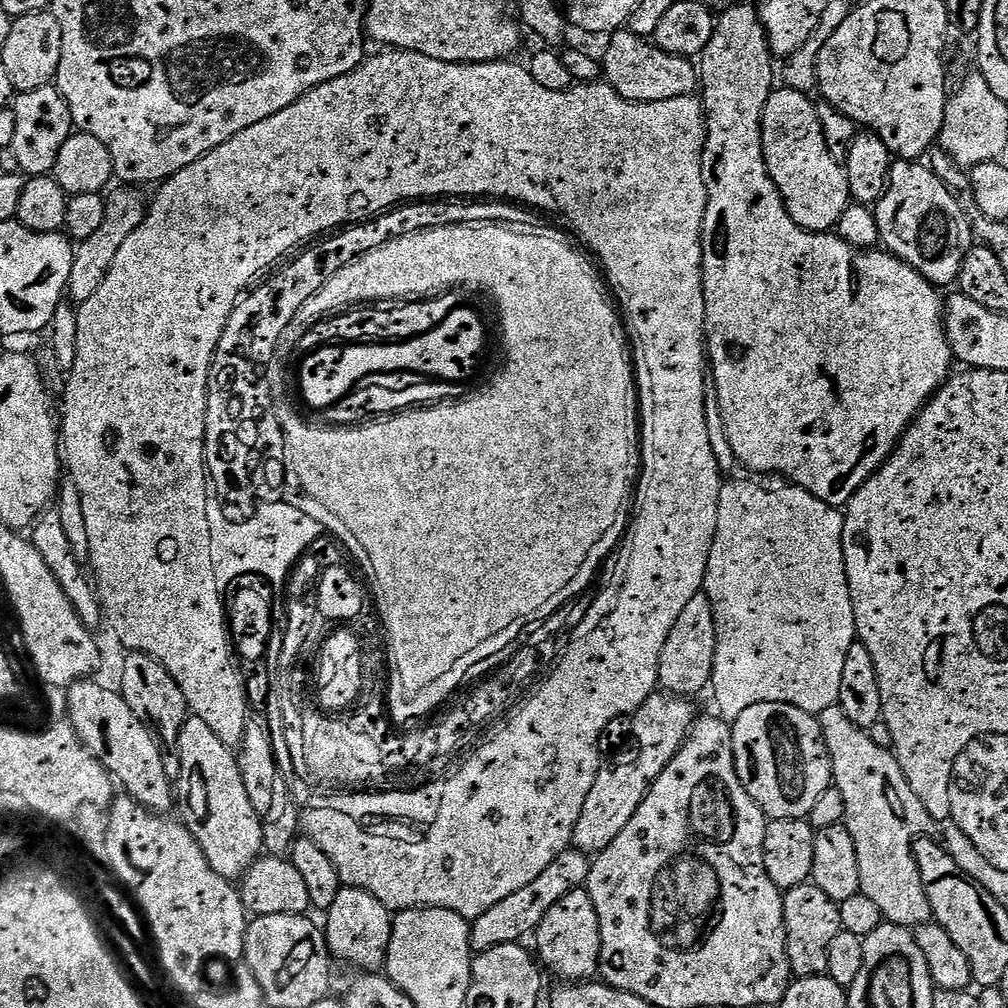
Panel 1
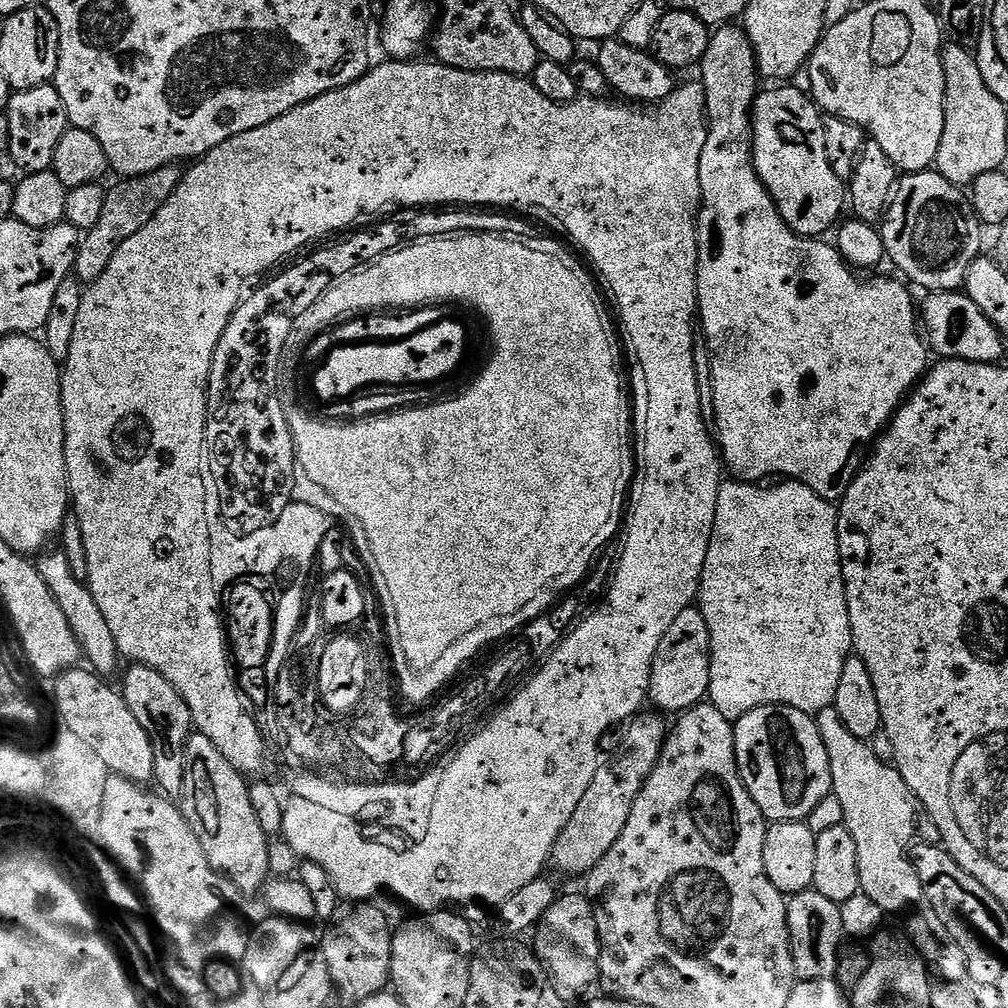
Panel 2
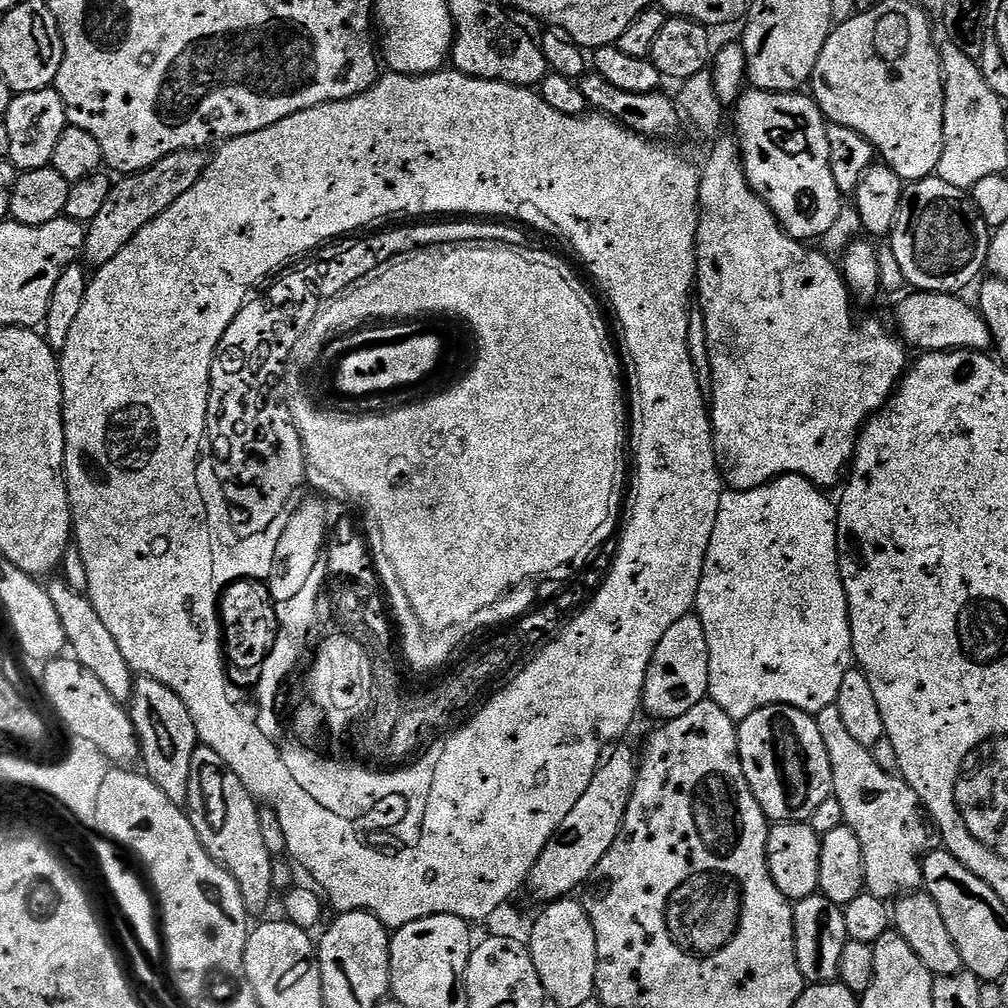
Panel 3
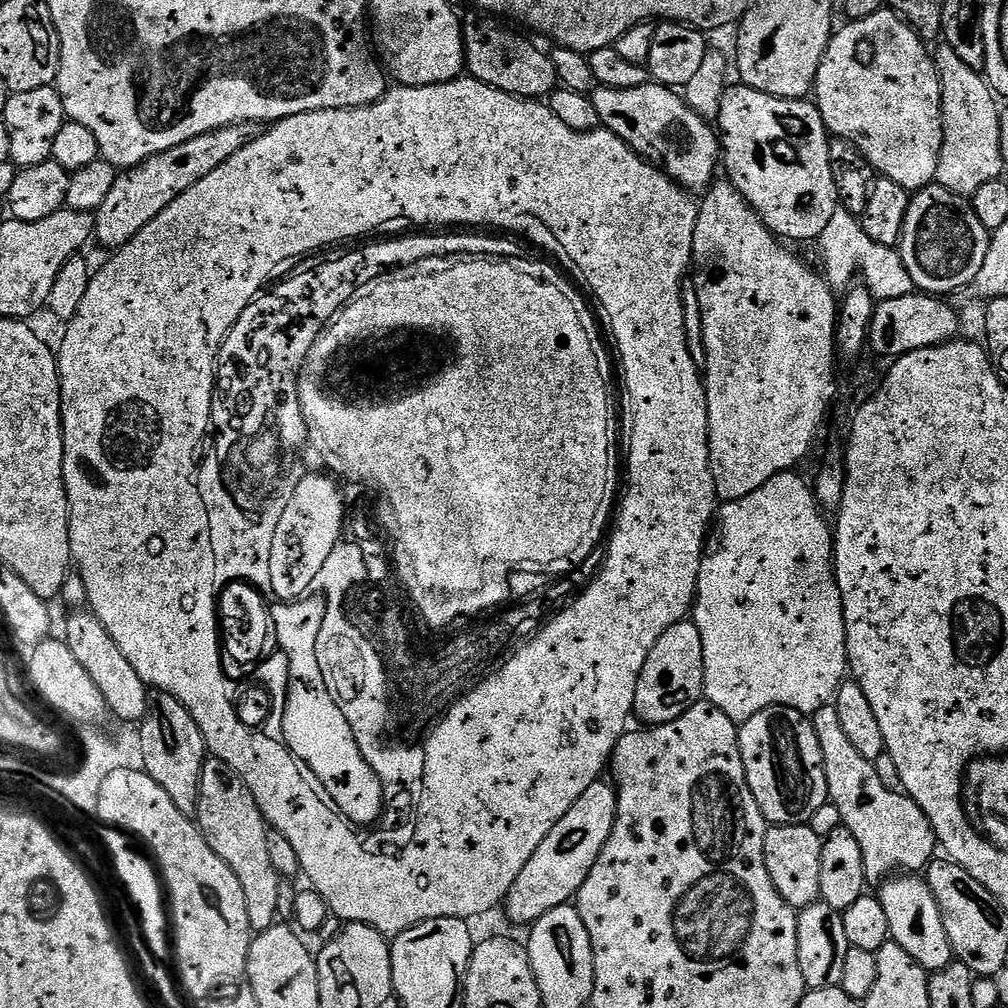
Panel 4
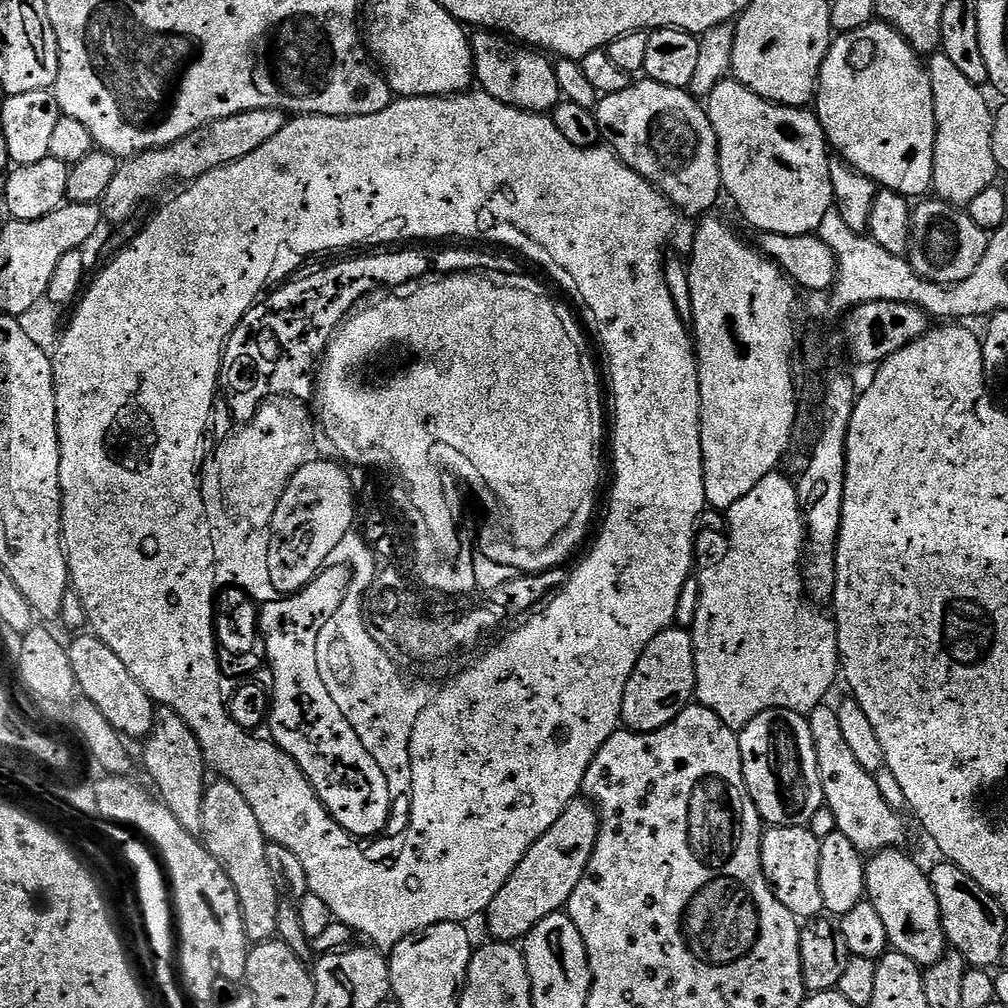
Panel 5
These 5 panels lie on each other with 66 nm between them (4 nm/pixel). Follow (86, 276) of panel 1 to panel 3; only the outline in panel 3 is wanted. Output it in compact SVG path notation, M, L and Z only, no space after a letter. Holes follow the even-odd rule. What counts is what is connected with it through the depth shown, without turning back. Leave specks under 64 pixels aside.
M184 148L181 152L162 158L162 162L146 170L117 179L110 190L110 198L106 198L98 218L94 218L91 224L87 225L84 233L83 263L98 269L110 262L110 258L114 258L118 250L125 248L134 238L134 234L142 230L142 226L154 222L158 214L174 206L174 202L178 202L178 198L182 198L182 194L186 194L186 190L190 190L190 186L194 186L194 182L200 180L208 168L209 159L207 151Z

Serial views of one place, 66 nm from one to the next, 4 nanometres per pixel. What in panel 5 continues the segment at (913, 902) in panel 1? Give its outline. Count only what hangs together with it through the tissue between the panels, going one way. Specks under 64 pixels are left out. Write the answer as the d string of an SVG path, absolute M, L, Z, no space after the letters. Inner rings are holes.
M831 703L819 704L807 713L810 734L814 737L814 750L818 754L818 774L822 778L824 803L834 814L836 831L846 834L861 854L875 854L895 849L904 840L904 816L895 812L882 798L873 773L862 770L850 746L842 735L836 708Z

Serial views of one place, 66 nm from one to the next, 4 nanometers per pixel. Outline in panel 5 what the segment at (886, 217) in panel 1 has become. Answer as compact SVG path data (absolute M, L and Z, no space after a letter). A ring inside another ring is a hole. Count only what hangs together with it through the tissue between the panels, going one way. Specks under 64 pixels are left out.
M928 198L917 203L912 213L912 245L906 259L924 280L942 285L961 284L978 270L989 239L989 233L981 230L963 207Z

